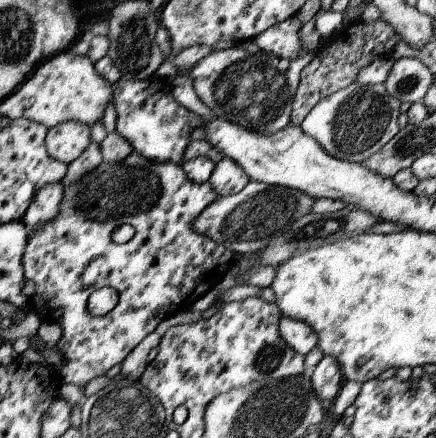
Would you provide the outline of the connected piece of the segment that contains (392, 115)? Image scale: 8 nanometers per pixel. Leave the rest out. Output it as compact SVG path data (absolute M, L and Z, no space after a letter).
M355 81L347 88L320 100L308 112L299 128L315 139L329 156L361 164L366 157L381 150L400 131L400 106L400 100L388 95L383 84L360 84Z

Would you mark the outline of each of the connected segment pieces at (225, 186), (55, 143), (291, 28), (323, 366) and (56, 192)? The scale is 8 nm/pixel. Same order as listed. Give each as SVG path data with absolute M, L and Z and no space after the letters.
M222 157L215 164L209 182L215 189L215 192L220 197L224 197L241 192L251 180L248 174L236 162L227 157Z
M65 121L50 128L45 137L48 155L64 163L72 163L91 144L91 126L79 121Z
M296 14L285 22L276 24L257 35L252 42L258 45L258 48L263 52L265 51L274 57L295 60L306 50L302 46L302 40L300 40L300 31L303 25Z
M325 355L311 376L313 390L320 400L334 401L345 381L340 364L336 358Z
M54 182L36 192L23 217L22 222L27 228L39 229L58 215L63 200L63 188L62 182Z

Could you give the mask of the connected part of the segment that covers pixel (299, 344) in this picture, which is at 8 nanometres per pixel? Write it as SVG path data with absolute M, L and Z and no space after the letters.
M287 317L281 319L280 335L282 339L297 354L306 357L307 354L318 345L317 333L303 321L293 320Z

